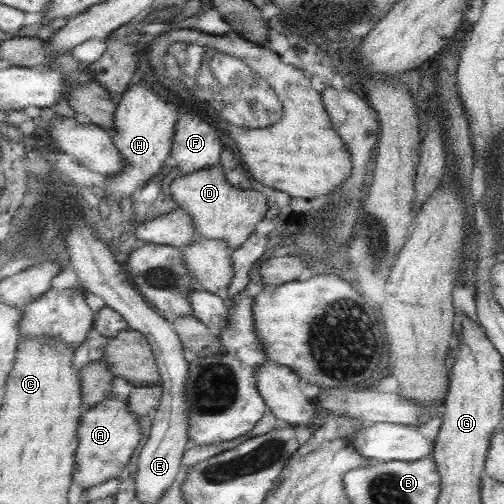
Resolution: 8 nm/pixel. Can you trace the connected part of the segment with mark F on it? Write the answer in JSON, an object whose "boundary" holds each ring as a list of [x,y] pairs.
{"boundary":[[[179,116],[168,154],[175,160],[176,178],[217,165],[223,150],[217,138],[215,129],[199,120],[199,116]]]}

